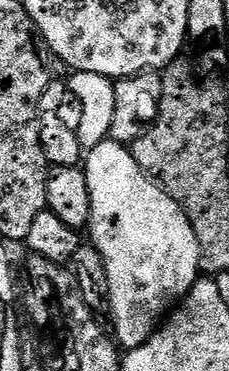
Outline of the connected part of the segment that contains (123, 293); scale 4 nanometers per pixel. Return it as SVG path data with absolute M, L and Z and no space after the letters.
M109 138L104 143L97 144L85 153L84 171L88 178L88 194L92 198L89 239L104 258L104 266L108 270L108 316L114 319L112 332L117 343L123 349L129 350L148 342L148 338L158 328L163 317L200 279L200 246L181 204L162 191L162 187L147 176L127 145L117 144Z

